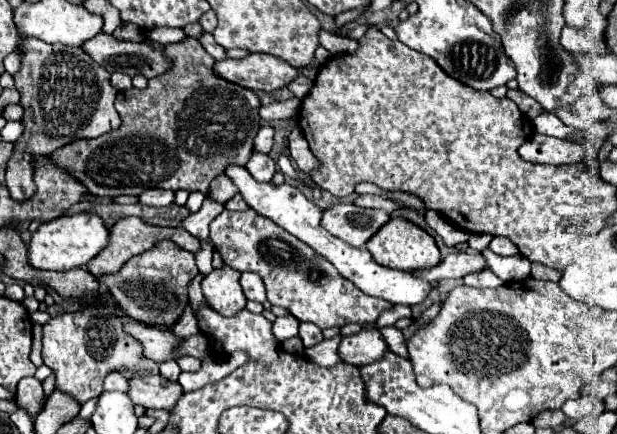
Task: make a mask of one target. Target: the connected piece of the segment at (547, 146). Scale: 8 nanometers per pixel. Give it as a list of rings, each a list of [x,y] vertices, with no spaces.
[[[534,134],[530,140],[526,140],[520,146],[518,152],[528,162],[562,166],[562,164],[582,162],[586,156],[586,150],[588,146],[580,146],[578,142],[572,142],[572,140],[560,140],[560,138]]]

